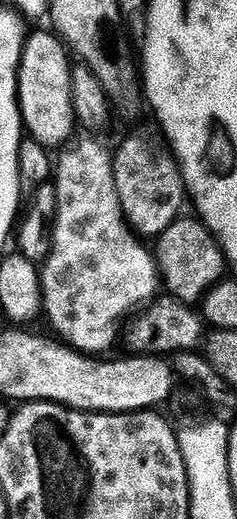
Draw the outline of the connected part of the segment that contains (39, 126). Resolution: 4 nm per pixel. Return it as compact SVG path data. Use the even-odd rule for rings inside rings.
M47 30L37 35L29 34L24 41L24 52L20 55L20 70L16 77L16 94L20 105L20 118L23 126L37 139L44 149L60 149L69 142L74 128L72 110L71 76L68 64L64 61L63 46L55 34Z

